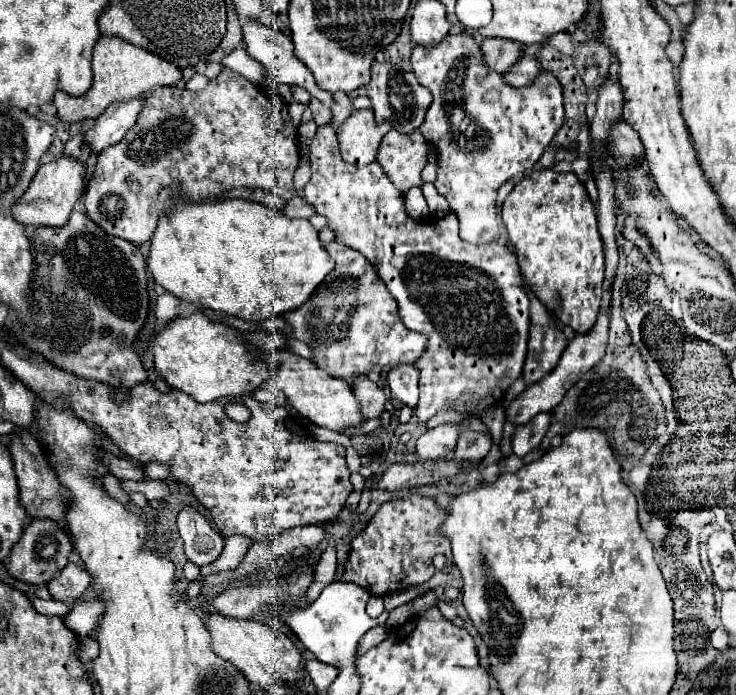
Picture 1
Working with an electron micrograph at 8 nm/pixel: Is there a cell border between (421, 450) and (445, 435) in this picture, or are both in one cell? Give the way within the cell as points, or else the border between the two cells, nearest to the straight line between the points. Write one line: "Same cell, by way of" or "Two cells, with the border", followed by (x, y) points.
Same cell, by way of (434, 441)

